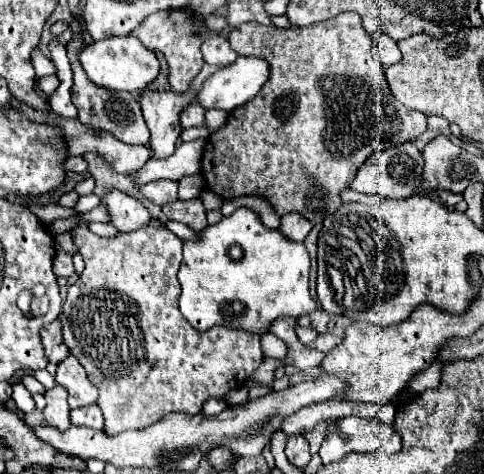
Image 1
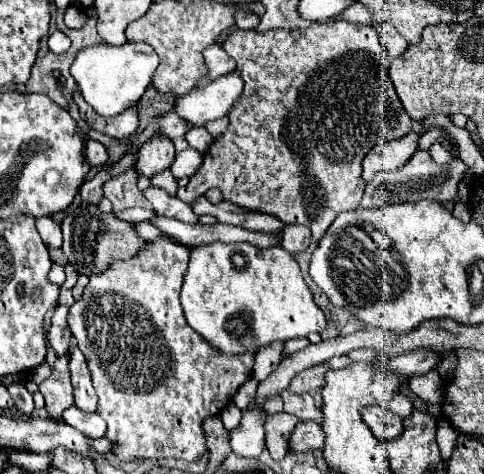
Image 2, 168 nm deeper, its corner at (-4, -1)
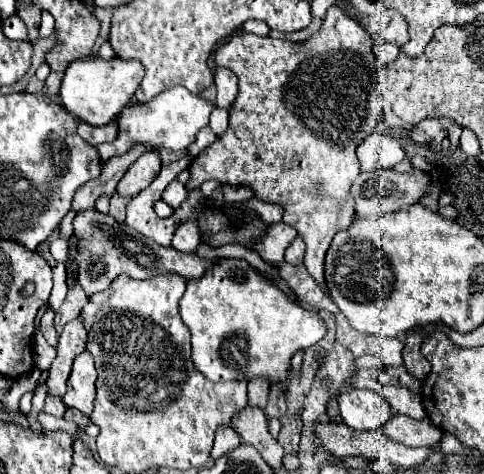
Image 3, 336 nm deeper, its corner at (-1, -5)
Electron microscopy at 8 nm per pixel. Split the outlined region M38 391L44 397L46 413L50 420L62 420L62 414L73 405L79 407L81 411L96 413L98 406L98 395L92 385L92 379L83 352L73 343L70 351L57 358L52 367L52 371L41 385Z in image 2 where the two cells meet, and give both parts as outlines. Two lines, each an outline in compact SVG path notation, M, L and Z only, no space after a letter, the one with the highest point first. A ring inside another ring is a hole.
M73 343L69 354L68 367L73 386L74 405L81 411L96 413L98 395L92 385L92 379L83 352Z
M69 354L57 358L52 371L38 391L44 397L46 413L50 420L62 420L65 410L74 405L73 386L68 367Z

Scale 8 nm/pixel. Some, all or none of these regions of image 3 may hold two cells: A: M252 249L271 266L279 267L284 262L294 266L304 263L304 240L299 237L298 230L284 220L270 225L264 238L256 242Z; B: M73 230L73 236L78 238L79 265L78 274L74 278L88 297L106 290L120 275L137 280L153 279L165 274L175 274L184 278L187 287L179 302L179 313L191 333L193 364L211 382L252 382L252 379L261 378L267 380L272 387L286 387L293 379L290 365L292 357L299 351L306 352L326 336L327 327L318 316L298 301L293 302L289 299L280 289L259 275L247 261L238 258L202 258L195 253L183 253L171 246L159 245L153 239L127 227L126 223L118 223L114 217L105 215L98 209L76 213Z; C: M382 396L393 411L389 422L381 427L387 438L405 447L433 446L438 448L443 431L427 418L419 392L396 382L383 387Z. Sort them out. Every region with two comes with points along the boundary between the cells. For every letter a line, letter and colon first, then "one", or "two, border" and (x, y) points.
A: two, border (298, 236), (285, 249), (285, 261)
B: two, border (217, 260), (200, 276), (186, 281)
C: two, border (393, 414), (401, 413), (416, 419), (427, 419)

